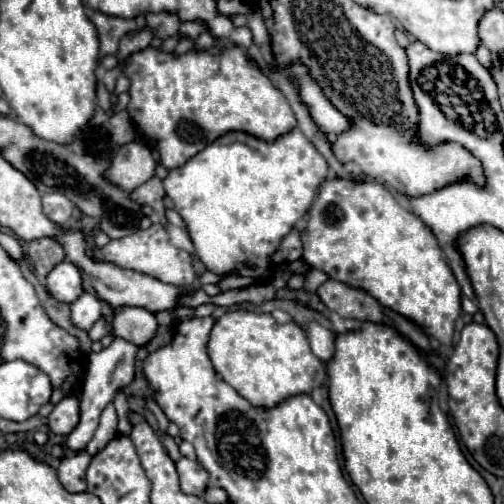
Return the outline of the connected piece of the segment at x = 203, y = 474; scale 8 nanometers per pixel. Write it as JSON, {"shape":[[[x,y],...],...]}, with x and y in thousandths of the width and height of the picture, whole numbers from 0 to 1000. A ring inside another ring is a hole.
{"shape":[[[363,905],[351,917],[351,940],[355,940],[355,952],[359,952],[359,972],[367,980],[383,980],[383,984],[407,980],[415,940],[391,913],[375,913],[375,909]]]}

